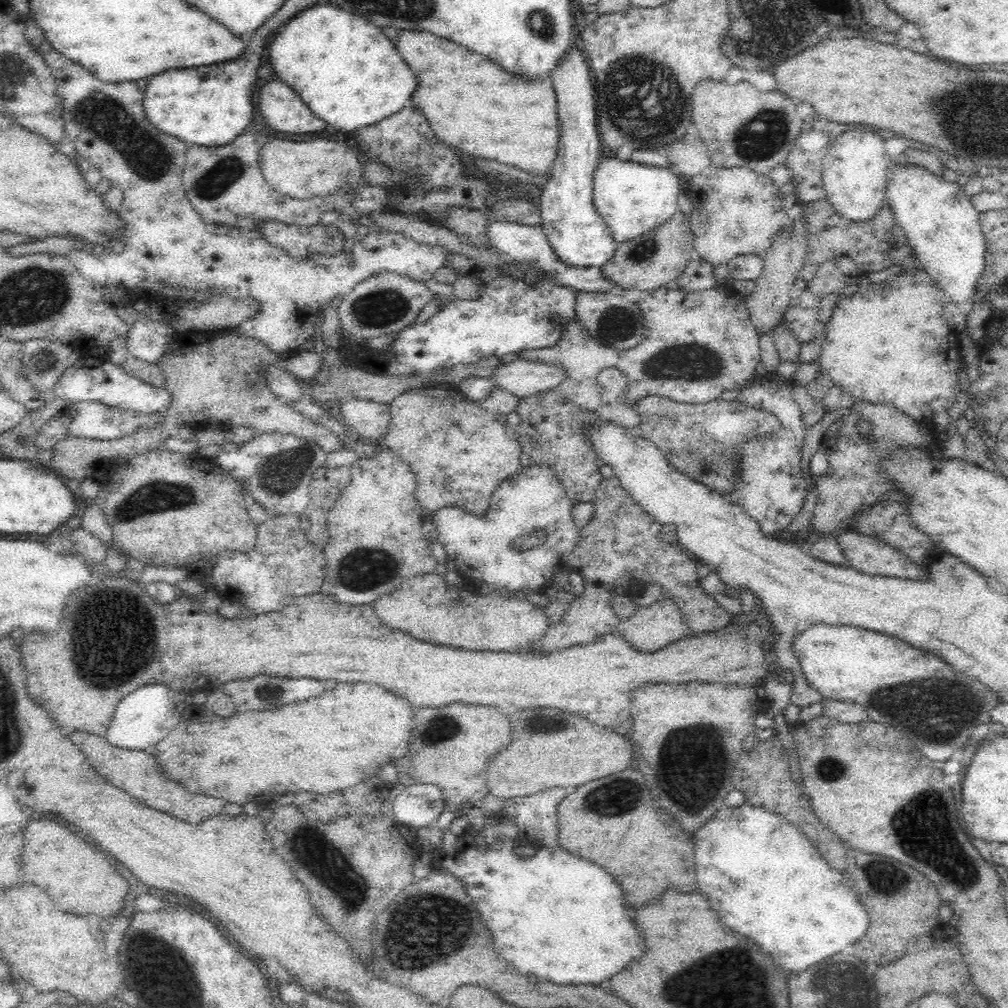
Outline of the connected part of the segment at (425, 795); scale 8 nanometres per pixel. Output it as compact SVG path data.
M414 783L407 787L401 787L402 792L396 796L393 802L394 813L391 816L396 822L405 824L411 830L433 825L436 818L445 810L443 792L438 785Z

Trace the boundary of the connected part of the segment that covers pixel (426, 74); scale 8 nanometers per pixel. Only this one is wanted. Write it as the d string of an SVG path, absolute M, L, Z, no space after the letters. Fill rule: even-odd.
M399 30L397 38L394 44L398 46L402 58L408 62L408 67L416 73L418 81L418 88L412 92L412 104L426 115L436 139L456 147L467 159L482 157L497 160L525 170L536 178L551 174L550 168L558 152L560 131L556 94L550 75L536 77L536 80L514 76L478 52L472 52L428 31Z

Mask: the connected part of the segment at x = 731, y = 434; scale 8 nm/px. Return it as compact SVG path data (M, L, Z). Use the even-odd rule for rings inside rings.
M648 396L638 400L634 409L641 418L637 428L642 438L654 443L677 471L720 494L728 494L736 483L739 444L755 436L771 434L781 427L774 414L737 400L719 398L707 403L688 404L664 396Z

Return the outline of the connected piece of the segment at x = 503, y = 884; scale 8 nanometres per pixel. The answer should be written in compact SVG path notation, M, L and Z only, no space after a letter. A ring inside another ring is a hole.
M491 819L488 820L488 824L481 833L473 835L471 831L470 829L469 832L456 836L455 847L453 848L454 852L443 856L434 856L434 862L438 862L442 869L451 872L461 884L463 884L466 892L468 892L468 896L472 898L476 910L480 912L482 922L486 924L486 928L488 928L490 934L492 934L492 942L494 942L496 952L498 952L504 960L508 960L518 972L522 972L522 974L526 974L526 976L536 976L536 978L540 978L540 980L557 985L598 984L598 982L602 982L602 980L608 980L612 974L620 972L626 964L630 964L632 960L636 960L636 958L642 956L642 938L640 938L638 930L636 930L634 924L632 924L632 916L626 914L628 910L626 910L624 900L622 900L622 890L620 890L620 886L616 884L616 880L614 880L608 872L604 872L600 866L596 866L596 864L592 864L592 862L588 862L588 860L582 860L582 858L578 858L578 856L570 856L570 854L568 854L566 850L562 850L562 848L554 848L554 850L552 850L552 848L544 848L544 846L538 848L538 852L536 852L532 858L528 858L528 860L526 860L526 858L519 858L514 852L514 848L516 847L514 845L516 843L515 838L516 834L519 832L515 819L506 820L506 822L502 822L502 824Z

